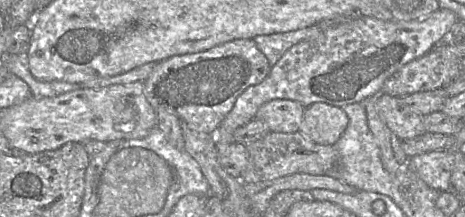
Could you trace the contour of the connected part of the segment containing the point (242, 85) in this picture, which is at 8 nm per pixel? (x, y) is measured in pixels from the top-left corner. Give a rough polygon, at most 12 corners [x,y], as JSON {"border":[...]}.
{"border":[[253,39],[158,62],[156,113],[215,134],[271,68]]}

